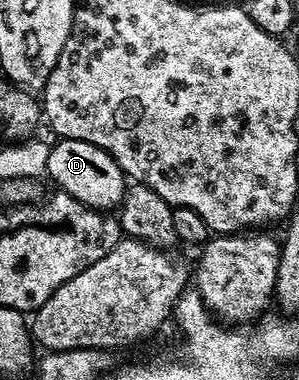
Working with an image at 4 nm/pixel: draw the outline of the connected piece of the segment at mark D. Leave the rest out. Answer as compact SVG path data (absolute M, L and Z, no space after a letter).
M55 140L50 145L48 167L45 172L55 181L61 192L84 203L89 209L114 211L121 206L128 188L128 178L120 166L100 147L83 141Z

